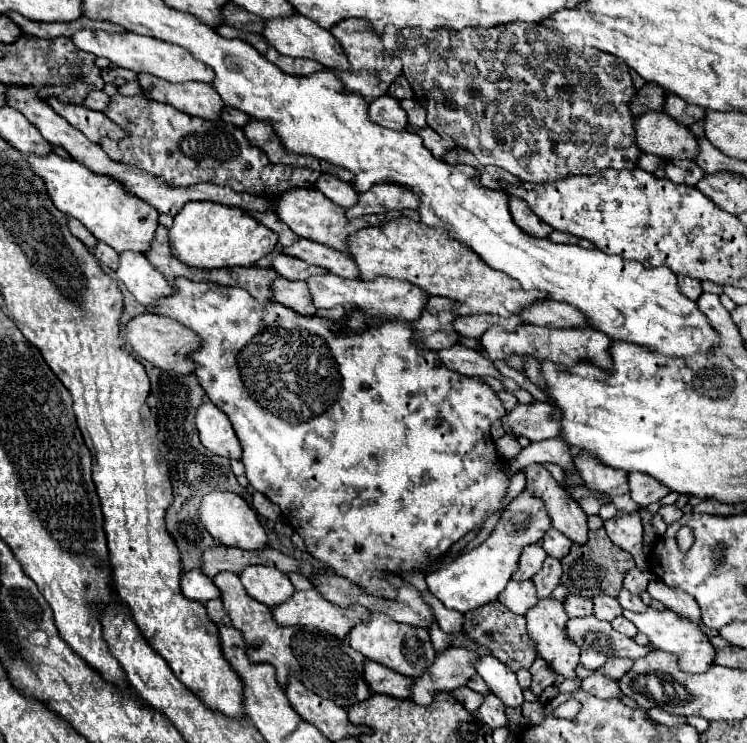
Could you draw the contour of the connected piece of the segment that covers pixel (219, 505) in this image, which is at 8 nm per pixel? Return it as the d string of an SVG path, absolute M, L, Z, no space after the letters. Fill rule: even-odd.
M213 490L213 492L205 494L203 500L201 500L199 516L201 516L201 524L205 524L205 530L219 544L235 546L235 548L243 548L243 550L261 550L261 548L265 548L267 534L265 534L263 526L259 524L257 514L249 508L249 504L239 494L225 492L225 490Z

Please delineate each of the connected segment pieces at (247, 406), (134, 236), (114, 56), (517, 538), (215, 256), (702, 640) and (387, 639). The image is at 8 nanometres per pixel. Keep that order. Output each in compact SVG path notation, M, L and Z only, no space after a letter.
M185 278L175 280L175 292L157 300L147 310L177 320L201 338L199 348L189 354L189 360L195 364L195 376L205 388L209 400L229 416L233 428L237 430L237 438L243 448L241 462L245 466L249 484L281 508L283 518L305 540L307 552L313 558L323 562L327 568L333 568L339 576L349 578L367 594L395 598L395 588L391 588L385 580L377 580L377 570L395 574L419 570L427 560L447 552L451 544L461 540L471 530L481 528L489 516L505 508L511 478L507 476L507 466L503 466L503 460L497 456L493 438L489 434L489 426L507 414L501 400L481 378L457 374L445 368L433 350L417 346L417 342L413 342L413 328L409 322L383 322L379 326L369 326L367 332L351 332L343 336L333 332L329 320L325 318L301 316L277 302L261 304L241 288L217 286L213 282L191 282Z
M49 152L45 156L27 154L27 162L33 168L33 174L37 174L45 182L53 204L63 214L77 218L85 228L89 228L89 232L97 240L109 244L117 252L145 252L149 248L159 216L159 212L153 206L145 204L143 200L137 200L137 196L129 194L115 180L91 172L73 158L61 158L59 154Z
M79 30L73 34L71 40L83 52L103 56L103 58L111 60L113 64L117 64L121 68L129 68L133 72L149 72L149 74L159 76L159 78L169 80L169 82L187 82L187 80L211 82L213 80L213 70L209 66L195 60L185 48L169 44L169 42L161 42L157 38L147 38L147 36L139 36L133 32L109 34L103 30Z
M523 490L517 498L513 498L507 504L507 508L501 514L491 536L483 544L473 548L471 552L461 554L447 568L427 574L427 578L425 578L427 586L449 610L457 610L457 612L465 614L473 608L481 608L481 606L493 602L505 590L511 574L517 570L517 560L519 560L521 550L527 544L539 542L549 528L551 528L551 520L547 516L541 500L531 496L527 490Z
M189 202L175 216L175 222L169 230L169 244L173 256L191 268L233 268L253 266L257 260L273 252L277 246L277 234L259 224L245 210L215 202Z
M647 608L647 612L643 612L643 614L623 610L623 616L627 620L631 620L637 626L637 630L649 638L651 646L655 646L657 650L665 650L665 652L675 654L679 658L679 668L683 672L699 674L699 672L705 672L713 664L715 648L709 644L707 636L699 630L697 624L693 624L693 622L689 622L685 618L679 618L675 612L671 612L671 610L657 612L653 608Z
M369 614L369 618L365 622L359 622L357 626L351 628L349 632L349 644L361 652L365 658L373 660L373 662L381 662L383 666L415 678L419 676L435 658L435 650L431 646L429 640L429 632L425 628L413 628L411 624L397 624L395 620L391 620L385 614Z

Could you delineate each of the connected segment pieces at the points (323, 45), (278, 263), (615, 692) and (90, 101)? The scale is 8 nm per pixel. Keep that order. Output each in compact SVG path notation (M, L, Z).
M293 12L291 16L285 18L273 18L273 20L265 20L263 24L263 36L265 40L277 48L281 54L285 56L293 56L293 58L311 58L321 62L325 68L341 68L341 70L349 70L349 62L347 56L343 54L339 42L333 38L333 34L325 28L321 28L319 24L315 24L313 20L305 18L299 12Z
M285 254L275 256L275 260L273 260L273 270L275 270L279 276L287 278L287 280L307 280L307 278L313 276L313 274L325 274L325 272L327 272L325 268L309 266L307 262L299 260L299 258L285 256Z
M593 672L589 678L583 680L583 690L597 698L619 698L621 696L619 684L607 676L601 676L599 672Z
M93 90L93 92L89 92L89 94L85 96L85 100L83 100L83 106L91 108L91 110L99 110L99 112L103 112L107 104L109 104L109 96L103 94L101 90Z

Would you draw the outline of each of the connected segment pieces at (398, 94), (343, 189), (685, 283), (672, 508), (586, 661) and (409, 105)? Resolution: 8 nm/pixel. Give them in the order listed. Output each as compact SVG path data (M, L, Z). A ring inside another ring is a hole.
M397 76L397 80L389 86L387 90L387 96L393 96L397 100L403 100L403 98L413 98L413 90L409 86L409 82L403 78L403 76Z
M321 174L315 182L315 188L327 196L329 200L333 200L335 204L349 208L353 204L357 204L357 192L353 190L353 186L349 182L343 182L339 178L335 178L333 174Z
M681 276L681 278L677 278L677 280L679 280L679 288L681 288L681 292L683 292L687 298L697 300L697 298L703 294L703 290L701 290L701 282L699 282L699 280L693 280L693 278L687 278L687 276Z
M675 504L661 506L658 513L663 517L667 525L672 524L675 520L679 520L683 516L682 510L677 508Z
M583 650L581 652L581 664L587 670L599 670L605 662L607 662L607 656L601 652L595 652L595 650ZM589 664L601 664L601 666L589 666Z
M404 99L401 104L409 116L409 124L415 128L423 128L425 126L425 108L414 99Z

